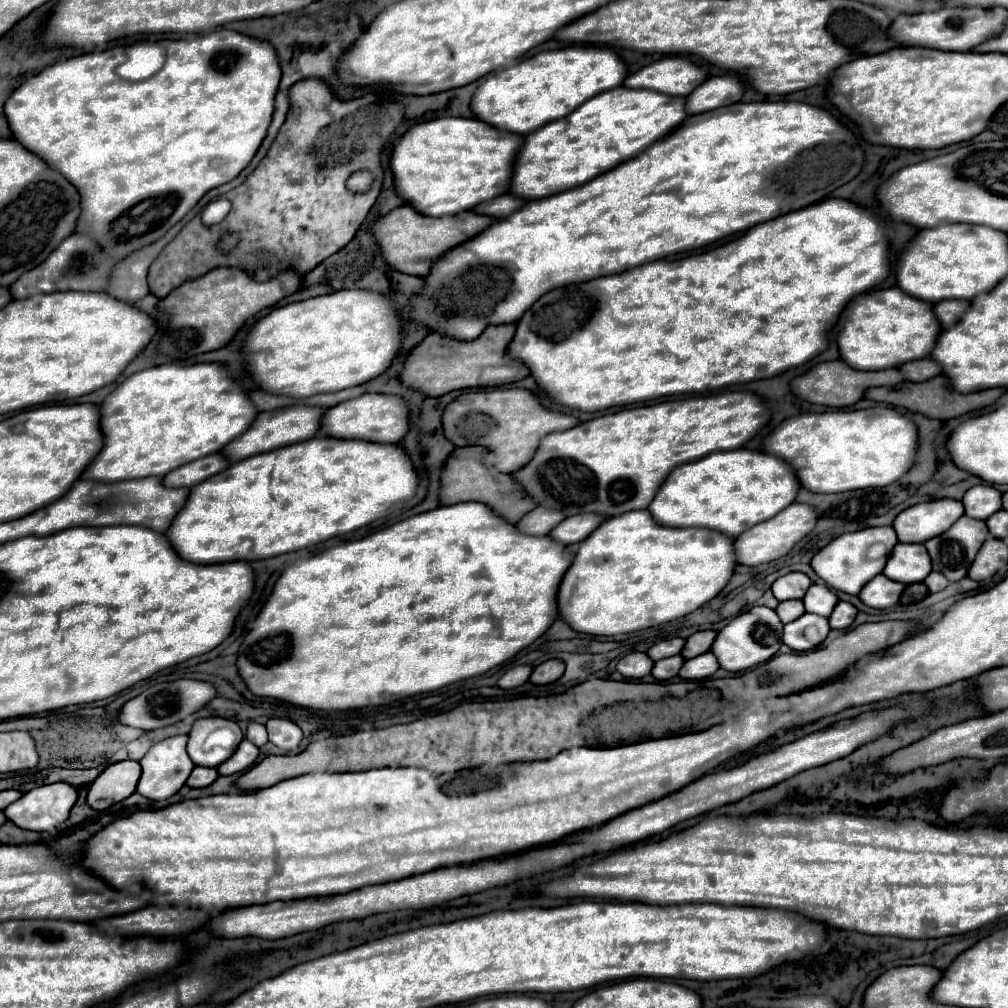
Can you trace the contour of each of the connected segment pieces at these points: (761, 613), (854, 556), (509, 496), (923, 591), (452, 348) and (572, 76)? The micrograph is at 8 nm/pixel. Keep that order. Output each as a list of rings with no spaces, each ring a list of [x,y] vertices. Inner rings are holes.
[[[753,607],[751,611],[741,613],[735,619],[731,619],[729,625],[725,625],[719,631],[711,651],[715,653],[715,657],[719,659],[719,665],[723,669],[737,673],[737,671],[745,671],[753,665],[759,665],[759,663],[771,659],[783,643],[781,635],[783,635],[783,623],[781,623],[779,615],[769,607]]]
[[[867,527],[855,533],[843,533],[811,559],[811,567],[831,589],[849,595],[859,595],[859,589],[863,589],[863,585],[867,585],[871,577],[883,571],[895,545],[897,535],[893,527]]]
[[[461,447],[461,449],[453,451],[453,455],[447,461],[445,475],[443,475],[441,505],[453,505],[453,503],[463,503],[463,501],[481,501],[481,503],[491,505],[495,509],[495,513],[517,523],[515,519],[525,517],[537,505],[531,501],[531,497],[527,497],[527,493],[523,493],[523,487],[519,487],[511,475],[497,471],[487,461],[487,455],[489,453],[485,447]]]
[[[913,583],[913,585],[905,587],[905,591],[903,591],[903,601],[907,601],[907,603],[917,603],[917,601],[925,599],[927,593],[929,593],[929,589],[927,589],[923,583]]]
[[[515,323],[491,325],[473,341],[459,341],[441,333],[429,333],[421,345],[417,345],[405,361],[401,381],[409,387],[421,389],[431,397],[445,395],[455,389],[467,387],[499,387],[529,375],[529,369],[507,357],[507,347],[515,335]]]
[[[571,45],[537,53],[485,77],[473,95],[471,107],[477,119],[503,131],[527,135],[559,117],[567,117],[567,113],[575,111],[583,101],[619,87],[625,77],[627,65],[615,51],[595,45]]]

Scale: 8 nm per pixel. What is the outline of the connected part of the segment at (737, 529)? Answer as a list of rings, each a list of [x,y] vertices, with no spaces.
[[[717,451],[673,469],[647,509],[661,525],[707,527],[739,537],[739,533],[775,517],[797,499],[801,487],[793,471],[787,461],[765,451]]]

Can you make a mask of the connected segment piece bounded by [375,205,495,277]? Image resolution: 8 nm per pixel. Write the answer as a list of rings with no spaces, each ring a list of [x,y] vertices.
[[[403,205],[393,209],[387,217],[375,223],[375,239],[383,251],[383,257],[391,267],[409,275],[427,277],[441,255],[463,245],[463,241],[477,237],[491,223],[495,223],[495,217],[487,217],[475,211],[467,211],[451,217],[427,217],[421,215],[417,209],[413,209],[411,205]]]

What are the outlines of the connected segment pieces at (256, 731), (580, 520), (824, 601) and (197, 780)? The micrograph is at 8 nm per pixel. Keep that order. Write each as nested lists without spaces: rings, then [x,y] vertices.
[[[249,721],[245,739],[249,739],[249,741],[251,741],[253,745],[257,745],[257,747],[263,747],[263,745],[267,743],[267,731],[265,731],[265,725],[261,725],[261,723],[257,723],[257,721]]]
[[[599,513],[573,515],[573,517],[567,517],[565,521],[561,521],[549,535],[555,537],[557,541],[567,543],[567,545],[581,543],[587,539],[587,533],[593,533],[595,525],[601,525],[603,521],[607,521],[607,519],[601,517]]]
[[[811,585],[807,595],[803,597],[803,603],[805,603],[807,613],[829,617],[831,611],[835,609],[835,605],[839,603],[839,597],[835,591],[831,591],[825,585]]]
[[[195,767],[193,773],[191,773],[189,779],[187,779],[187,785],[189,785],[189,787],[207,787],[207,785],[211,785],[217,777],[219,777],[219,773],[217,773],[217,769],[213,769],[213,767]]]

